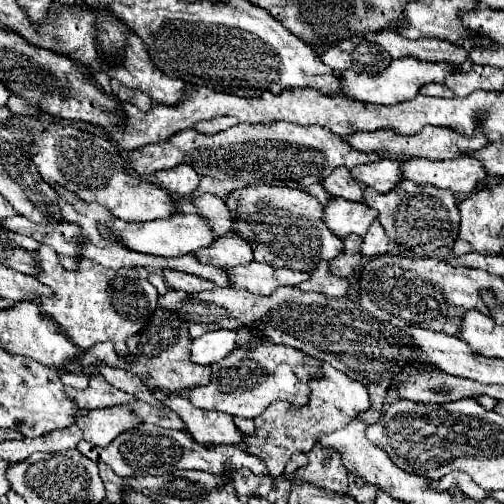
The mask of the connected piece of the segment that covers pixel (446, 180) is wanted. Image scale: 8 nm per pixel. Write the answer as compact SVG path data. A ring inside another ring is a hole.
M461 153L449 161L411 159L401 163L403 179L415 183L431 183L451 193L471 193L485 179L485 171L475 157Z

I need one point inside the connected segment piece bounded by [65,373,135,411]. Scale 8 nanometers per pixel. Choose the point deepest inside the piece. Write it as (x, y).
(99, 393)

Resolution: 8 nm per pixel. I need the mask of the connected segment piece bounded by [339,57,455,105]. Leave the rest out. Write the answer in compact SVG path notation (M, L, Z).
M403 57L403 59L391 61L391 65L385 71L375 75L347 71L339 77L339 83L341 83L343 95L349 99L357 99L361 103L375 103L375 105L395 105L395 103L401 103L403 99L415 97L423 83L443 83L445 75L451 71L455 69L453 67L449 69L445 63L427 63L427 61Z

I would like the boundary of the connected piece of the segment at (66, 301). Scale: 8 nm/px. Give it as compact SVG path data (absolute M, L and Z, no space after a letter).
M47 245L33 251L33 257L39 263L37 279L53 289L53 297L41 297L45 313L79 349L87 349L99 341L111 341L117 355L123 357L127 353L125 339L139 333L155 313L159 297L157 289L147 279L141 285L137 269L105 269L85 257L77 259L75 271L67 271L59 265L57 253Z

